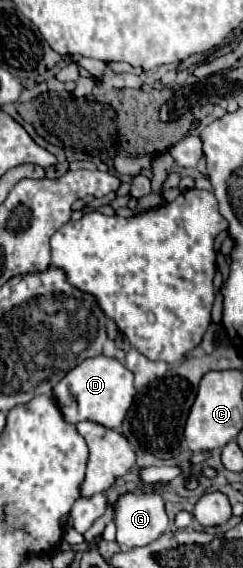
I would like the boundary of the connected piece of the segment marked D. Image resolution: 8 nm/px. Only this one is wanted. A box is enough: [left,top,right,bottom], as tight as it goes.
[53,356,137,428]

